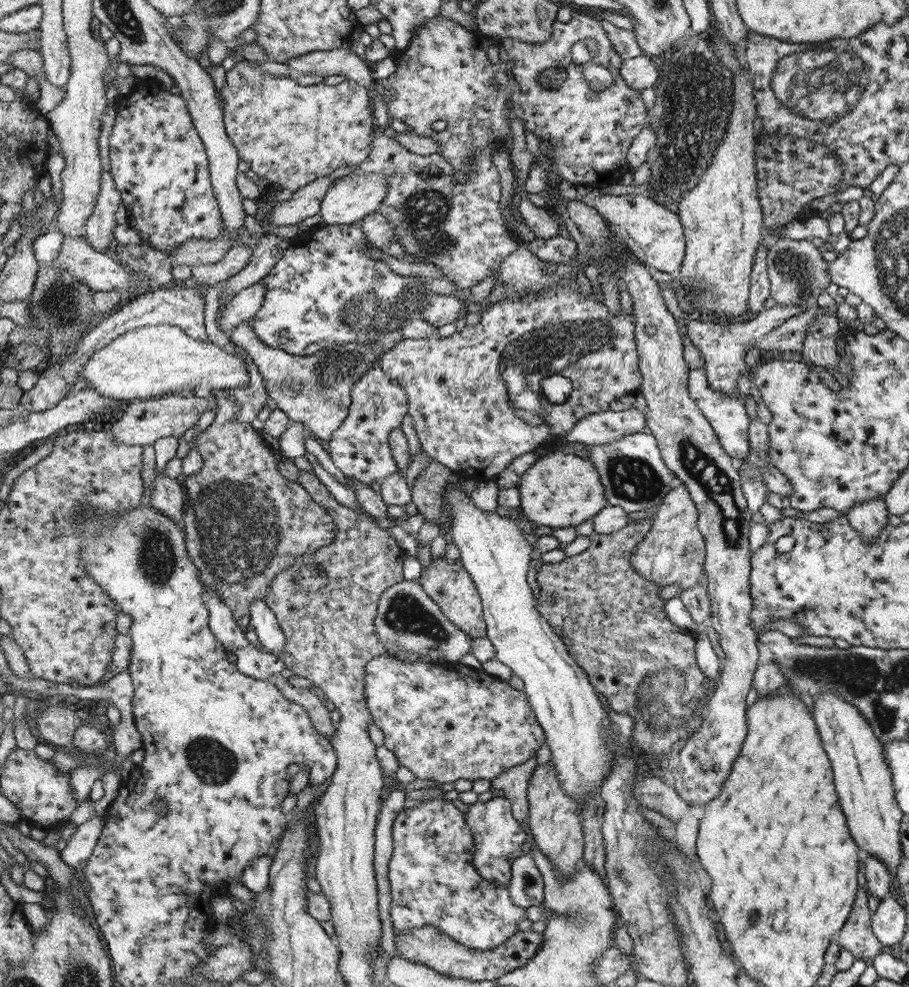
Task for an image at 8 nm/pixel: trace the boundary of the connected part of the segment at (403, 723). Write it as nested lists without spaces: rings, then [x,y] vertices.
[[[385,654],[373,658],[366,667],[365,676],[365,699],[368,701],[369,708],[372,710],[374,722],[380,727],[384,734],[384,745],[389,748],[398,759],[399,766],[405,766],[416,778],[428,779],[446,785],[449,782],[456,782],[459,778],[466,778],[466,780],[478,780],[479,778],[486,778],[492,780],[499,774],[506,772],[513,766],[526,762],[530,757],[534,757],[537,750],[545,743],[544,729],[537,721],[537,715],[530,708],[529,697],[523,691],[518,691],[510,687],[507,681],[502,681],[494,675],[487,674],[484,670],[474,669],[473,667],[466,667],[460,662],[451,663],[428,663],[425,660],[418,660],[416,662],[405,662],[401,656]]]

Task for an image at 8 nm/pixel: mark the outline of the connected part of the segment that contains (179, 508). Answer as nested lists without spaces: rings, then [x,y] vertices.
[[[157,472],[154,493],[148,500],[154,509],[161,510],[166,517],[172,517],[182,524],[184,516],[184,488],[181,479],[170,479],[163,472]]]

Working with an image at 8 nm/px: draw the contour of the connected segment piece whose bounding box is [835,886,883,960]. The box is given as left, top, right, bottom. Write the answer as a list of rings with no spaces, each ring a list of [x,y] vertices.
[[[858,886],[852,911],[835,937],[837,943],[842,948],[849,950],[858,960],[874,958],[882,953],[883,944],[873,933],[871,917],[867,889]]]

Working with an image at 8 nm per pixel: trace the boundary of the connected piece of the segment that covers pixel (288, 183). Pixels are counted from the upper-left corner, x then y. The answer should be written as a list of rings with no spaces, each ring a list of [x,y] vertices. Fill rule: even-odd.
[[[246,60],[237,62],[226,72],[225,79],[226,84],[219,91],[224,108],[225,131],[237,147],[240,160],[250,163],[251,170],[268,180],[273,187],[279,190],[288,188],[293,192],[300,191],[314,180],[342,173],[342,166],[346,166],[346,171],[351,171],[369,158],[370,151],[373,150],[374,120],[372,120],[370,94],[365,85],[345,80],[334,86],[322,82],[301,86],[295,76],[263,73],[259,66],[252,66]],[[288,156],[296,156],[294,162],[308,162],[310,168],[308,180],[282,180],[286,176],[282,164]]]

